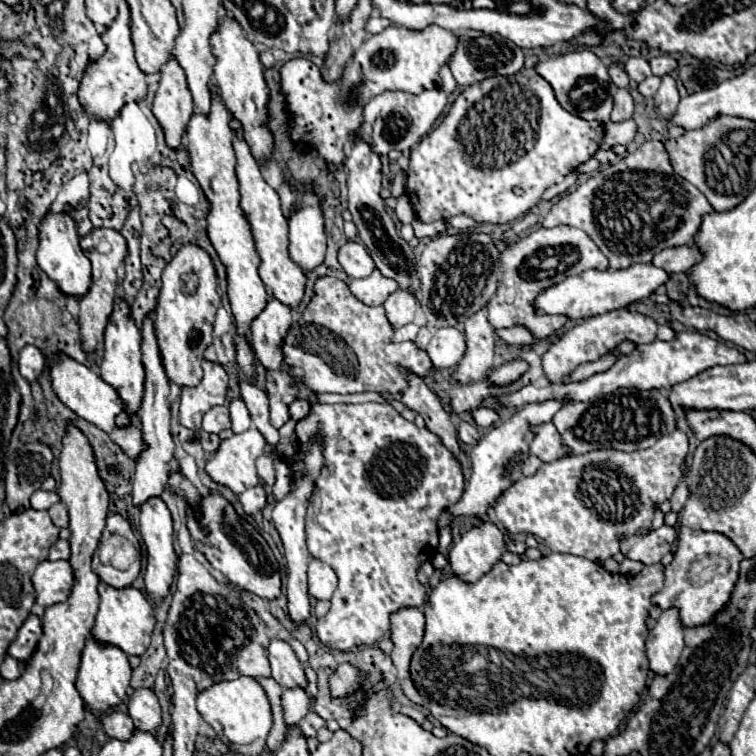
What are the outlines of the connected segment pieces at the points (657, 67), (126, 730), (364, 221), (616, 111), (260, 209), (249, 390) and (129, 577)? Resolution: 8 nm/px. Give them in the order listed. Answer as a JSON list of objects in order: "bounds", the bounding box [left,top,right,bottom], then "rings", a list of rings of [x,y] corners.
[{"bounds":[649,54,677,76],"rings":[[[661,54],[657,58],[651,58],[649,60],[651,64],[651,70],[655,76],[665,76],[665,74],[673,74],[677,70],[677,60],[669,54]]]},{"bounds":[101,712,135,742],"rings":[[[109,712],[105,714],[105,718],[101,720],[103,722],[103,730],[107,732],[109,738],[113,740],[121,740],[121,742],[127,742],[131,740],[133,732],[135,732],[135,726],[133,726],[133,720],[129,718],[129,714],[125,712]]]},{"bounds":[345,134,421,300],"rings":[[[355,134],[355,138],[347,146],[347,158],[345,166],[349,168],[347,176],[347,188],[349,188],[349,212],[353,216],[353,224],[359,230],[359,238],[365,244],[369,256],[373,258],[377,270],[399,284],[401,290],[407,290],[417,300],[421,298],[421,280],[417,276],[417,262],[413,248],[399,236],[395,222],[391,220],[385,202],[381,198],[381,160],[371,150],[371,146],[361,138],[361,134]]]},{"bounds":[611,88,635,122],"rings":[[[619,88],[617,96],[615,96],[615,106],[613,106],[613,112],[611,112],[611,120],[617,122],[617,120],[631,118],[633,110],[635,110],[635,102],[633,102],[629,90],[627,88]]]},{"bounds":[231,120,305,310],"rings":[[[231,120],[231,128],[235,134],[233,140],[233,148],[237,154],[237,180],[239,180],[239,190],[241,190],[241,208],[245,210],[251,230],[253,230],[253,238],[255,238],[255,246],[257,252],[261,256],[261,266],[259,266],[259,276],[265,284],[267,290],[271,290],[271,296],[279,302],[283,302],[285,306],[297,310],[303,294],[305,294],[305,274],[301,272],[301,268],[293,262],[289,262],[289,254],[285,254],[285,234],[287,234],[287,220],[281,212],[281,204],[279,204],[279,196],[277,192],[263,180],[259,166],[255,162],[255,158],[249,154],[249,146],[245,146],[245,142],[241,142],[241,134],[237,134],[237,122]]]},{"bounds":[239,382,279,444],"rings":[[[241,382],[239,386],[241,386],[241,398],[247,404],[253,426],[261,430],[261,434],[265,434],[265,438],[275,444],[275,440],[279,440],[279,432],[269,424],[269,400],[265,390],[251,386],[247,382]]]},{"bounds":[93,562,141,588],"rings":[[[93,562],[93,572],[95,572],[105,584],[109,584],[109,586],[113,586],[113,588],[129,588],[129,586],[135,582],[135,578],[139,576],[141,564],[139,564],[139,562],[133,562],[133,564],[129,566],[129,570],[117,570],[117,568],[113,568],[113,566],[101,566],[99,562]]]}]

